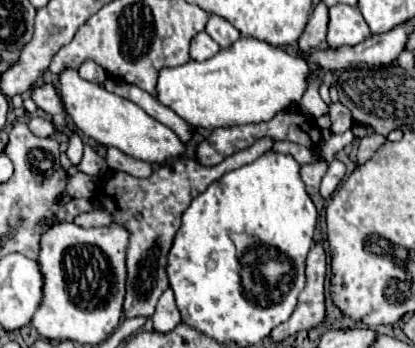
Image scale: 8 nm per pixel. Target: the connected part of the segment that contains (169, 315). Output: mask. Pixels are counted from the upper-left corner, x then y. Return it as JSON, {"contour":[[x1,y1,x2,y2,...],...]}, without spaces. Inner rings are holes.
{"contour":[[168,288,160,300,158,300,158,306,156,306,156,312,152,316,152,326,154,326,154,332,172,332,176,326,180,324,180,312,176,308,176,302,174,302,174,296,172,296,172,290]]}

